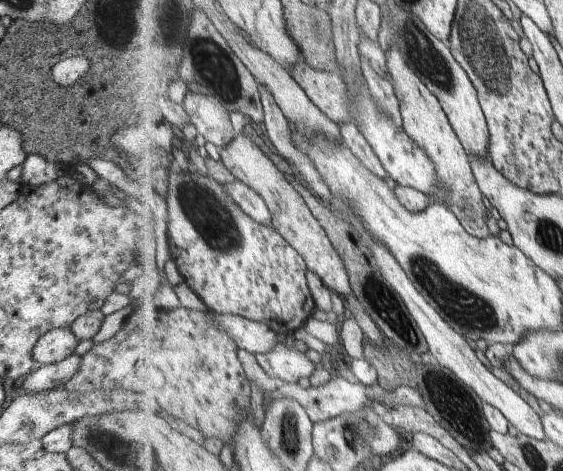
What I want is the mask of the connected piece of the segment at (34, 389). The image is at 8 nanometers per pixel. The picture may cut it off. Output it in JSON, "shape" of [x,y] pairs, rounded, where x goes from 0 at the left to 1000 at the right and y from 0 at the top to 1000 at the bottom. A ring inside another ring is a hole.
{"shape":[[[128,749],[114,764],[87,775],[62,775],[36,820],[37,832],[66,834],[85,826],[99,826],[101,820],[114,820],[144,779],[146,756]]]}

